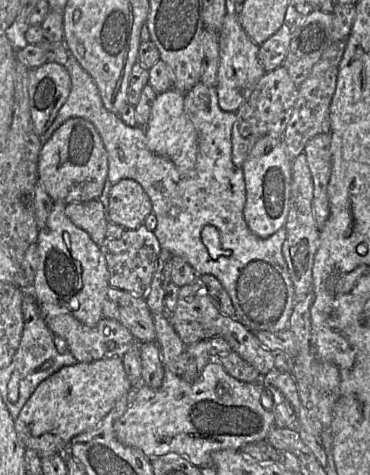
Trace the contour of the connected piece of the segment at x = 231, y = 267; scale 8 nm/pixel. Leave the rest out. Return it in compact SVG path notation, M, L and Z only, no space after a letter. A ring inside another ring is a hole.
M70 55L64 66L71 77L71 92L54 122L41 135L41 142L44 144L65 121L72 117L83 118L91 122L100 135L107 152L108 180L111 184L114 185L123 179L132 179L137 181L149 196L152 211L157 219L154 234L161 248L170 251L175 256L183 257L193 267L197 277L204 274L215 276L229 294L236 318L252 332L277 332L287 329L295 304L293 282L282 253L287 232L283 227L267 238L260 238L250 231L244 219L243 210L246 202L244 173L242 168L234 165L232 161L232 127L237 114L220 109L216 87L208 87L200 81L184 96L184 111L198 132L195 176L185 177L170 159L155 154L147 147L144 127L130 127L118 115L104 107L94 79L80 66L74 56ZM206 225L213 225L219 230L221 248L229 250L231 252L229 256L220 256L218 259L210 256L201 237L202 229Z

